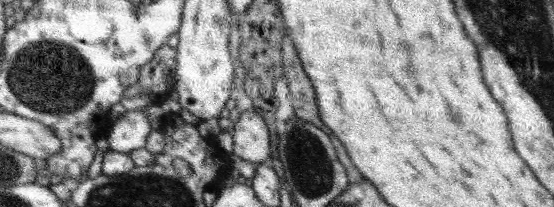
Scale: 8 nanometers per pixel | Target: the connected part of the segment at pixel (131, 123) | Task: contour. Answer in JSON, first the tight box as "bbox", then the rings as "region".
{"bbox":[104,109,151,153],"region":[[[145,109],[127,110],[104,134],[110,151],[129,153],[144,147],[150,131],[151,122]]]}

